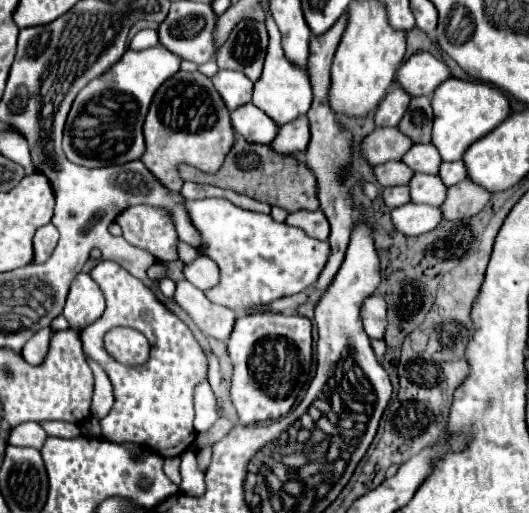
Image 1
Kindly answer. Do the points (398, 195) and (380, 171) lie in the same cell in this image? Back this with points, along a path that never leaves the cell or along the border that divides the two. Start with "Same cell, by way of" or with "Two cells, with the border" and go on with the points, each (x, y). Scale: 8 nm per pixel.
Two cells, with the border (381, 188), (409, 185)

